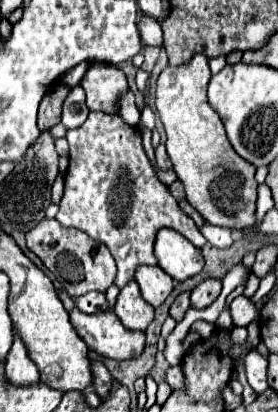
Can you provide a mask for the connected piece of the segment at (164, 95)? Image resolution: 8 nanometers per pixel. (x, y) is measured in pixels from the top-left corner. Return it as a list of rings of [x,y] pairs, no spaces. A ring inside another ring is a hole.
[[[194,55],[188,63],[172,67],[168,65],[156,83],[156,109],[162,119],[162,125],[166,129],[166,151],[168,157],[174,165],[174,171],[178,179],[184,183],[186,189],[186,199],[188,203],[210,223],[210,225],[220,225],[220,227],[230,227],[230,229],[244,229],[250,227],[256,221],[256,167],[252,163],[246,163],[246,159],[238,157],[238,153],[232,149],[224,125],[218,117],[218,113],[210,107],[206,99],[206,87],[210,81],[210,67],[208,67],[208,57],[206,55]],[[226,173],[234,173],[234,181],[216,181]]]

